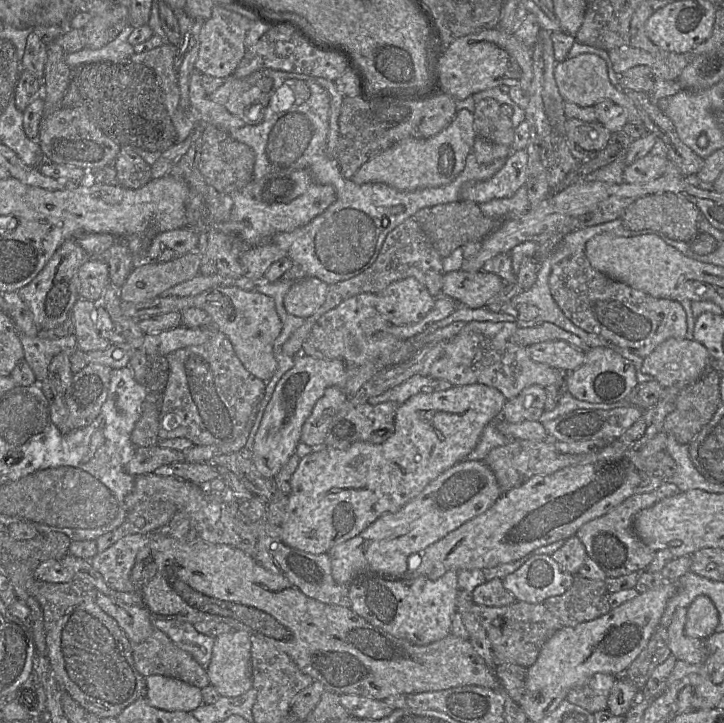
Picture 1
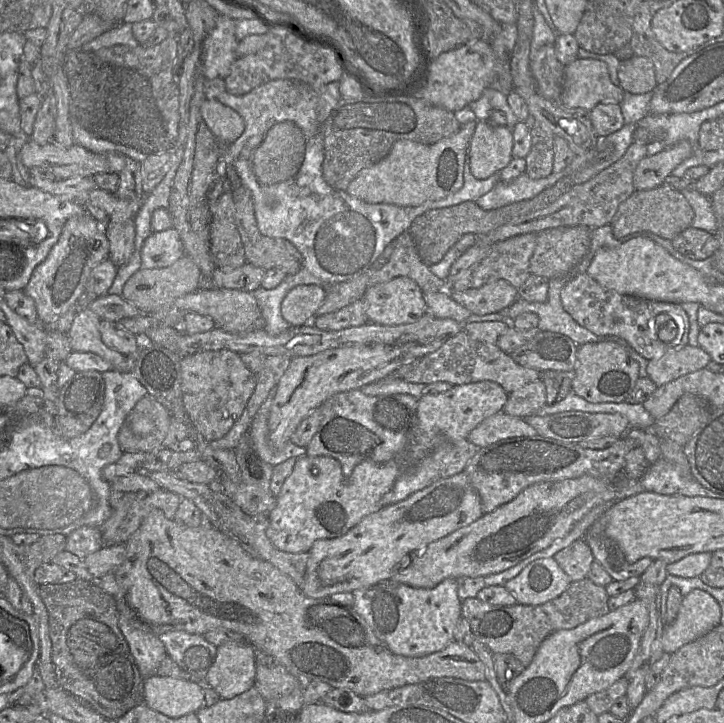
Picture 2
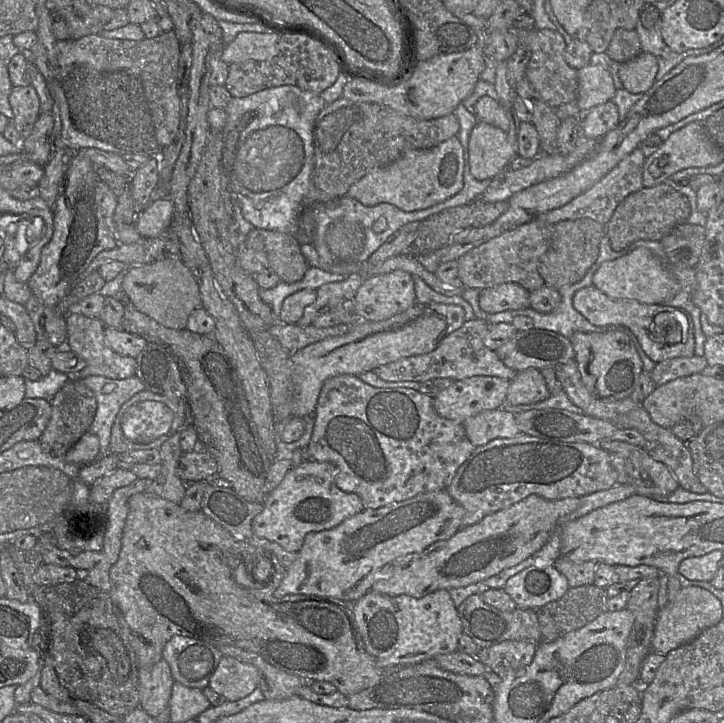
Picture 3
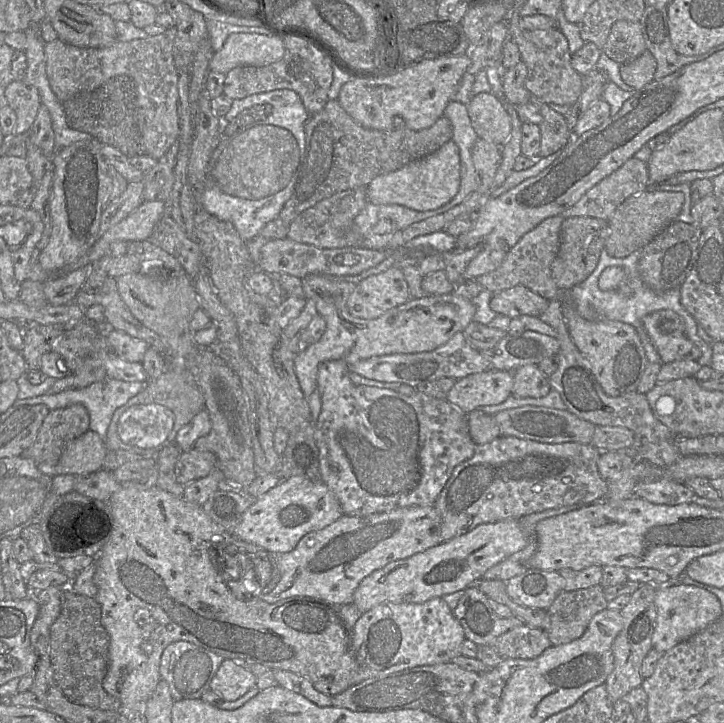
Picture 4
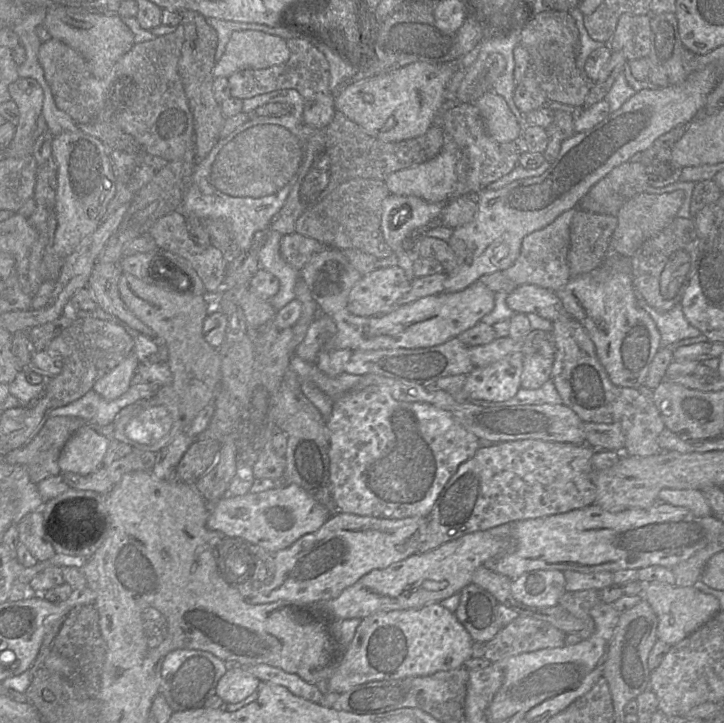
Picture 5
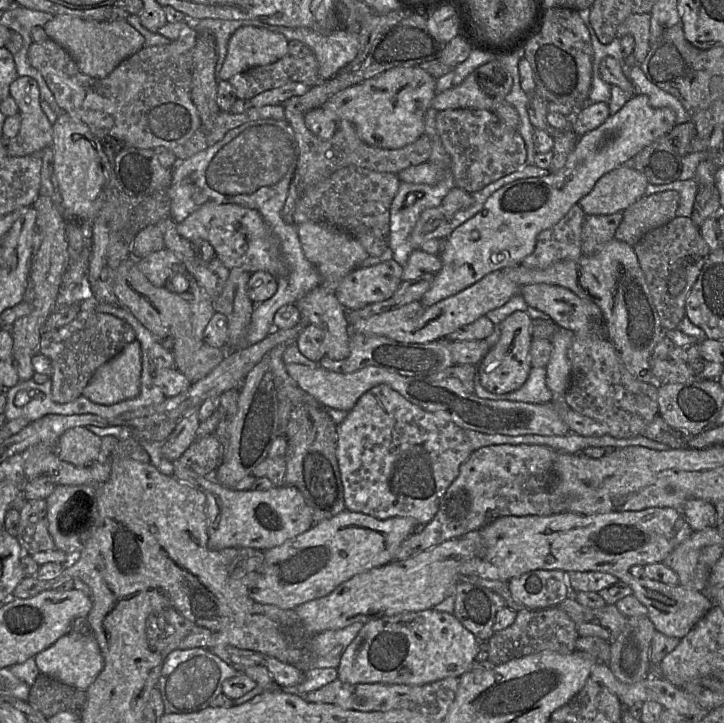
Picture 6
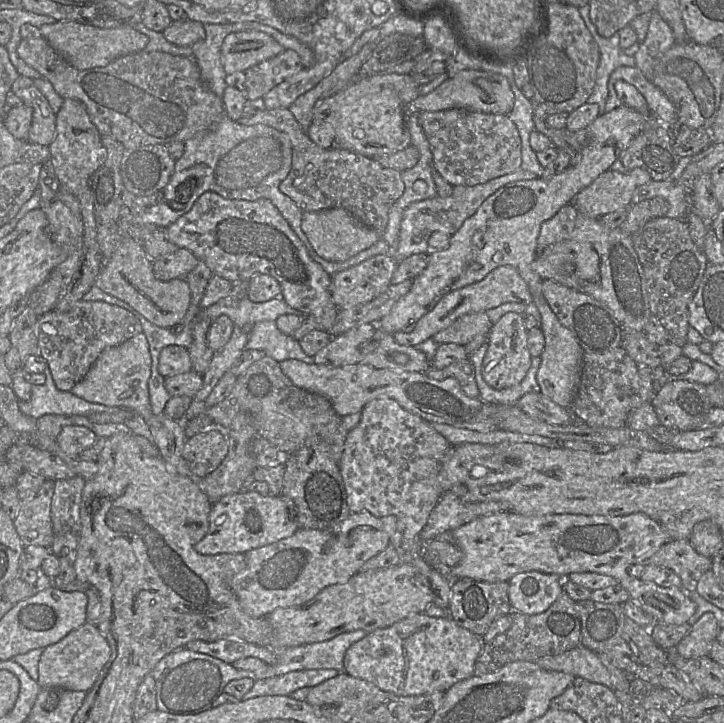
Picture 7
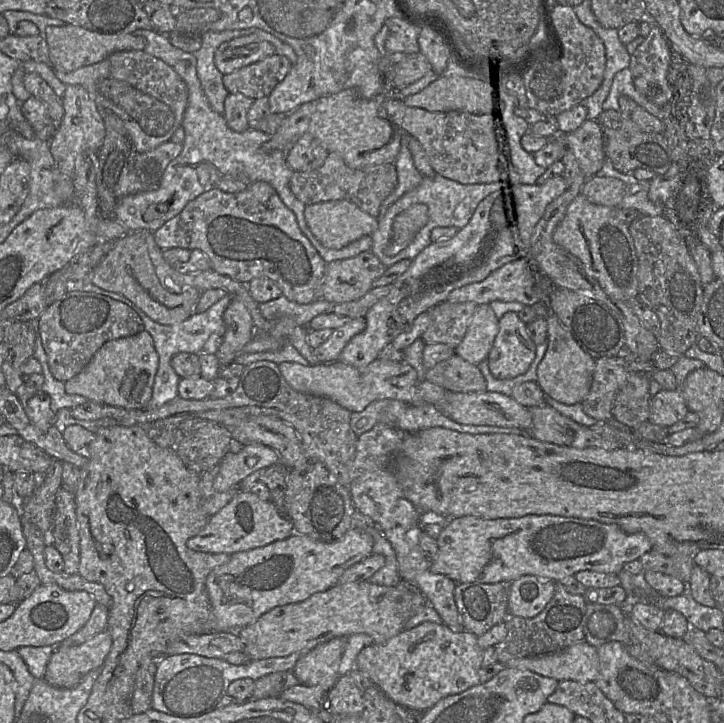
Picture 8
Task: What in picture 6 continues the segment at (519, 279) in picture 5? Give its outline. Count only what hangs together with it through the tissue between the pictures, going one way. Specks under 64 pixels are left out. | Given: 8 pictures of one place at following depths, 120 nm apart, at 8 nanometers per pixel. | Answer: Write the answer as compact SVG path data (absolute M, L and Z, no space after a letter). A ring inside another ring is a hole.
M573 205L559 222L538 234L534 251L520 265L530 269L546 269L555 262L580 257L584 218L581 207Z

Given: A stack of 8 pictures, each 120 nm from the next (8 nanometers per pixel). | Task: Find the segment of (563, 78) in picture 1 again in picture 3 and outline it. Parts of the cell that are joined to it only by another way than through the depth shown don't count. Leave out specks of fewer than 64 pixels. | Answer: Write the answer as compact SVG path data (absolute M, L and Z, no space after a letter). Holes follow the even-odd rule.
M588 64L577 70L577 76L575 103L582 113L613 99L616 88L610 72L603 66Z

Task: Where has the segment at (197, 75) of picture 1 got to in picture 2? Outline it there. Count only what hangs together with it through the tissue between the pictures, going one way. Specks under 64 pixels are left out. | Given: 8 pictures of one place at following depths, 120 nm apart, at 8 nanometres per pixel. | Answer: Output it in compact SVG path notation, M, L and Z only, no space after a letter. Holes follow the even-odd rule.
M205 99L201 105L202 118L220 145L230 145L245 130L243 118L218 100Z

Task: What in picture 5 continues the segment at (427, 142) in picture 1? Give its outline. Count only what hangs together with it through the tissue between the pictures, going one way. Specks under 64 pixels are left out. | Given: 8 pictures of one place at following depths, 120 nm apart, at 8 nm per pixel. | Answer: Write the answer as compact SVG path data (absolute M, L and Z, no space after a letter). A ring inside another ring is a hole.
M441 150L424 163L389 174L384 182L392 195L415 196L438 203L456 189L455 168L456 157Z

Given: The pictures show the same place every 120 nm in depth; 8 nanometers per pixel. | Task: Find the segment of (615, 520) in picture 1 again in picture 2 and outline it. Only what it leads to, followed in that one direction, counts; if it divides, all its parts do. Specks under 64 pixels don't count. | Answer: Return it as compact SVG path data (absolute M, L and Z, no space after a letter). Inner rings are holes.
M600 518L588 529L584 538L591 548L594 560L597 560L617 581L640 577L654 561L650 557L644 557L634 563L629 563L619 545L603 533Z

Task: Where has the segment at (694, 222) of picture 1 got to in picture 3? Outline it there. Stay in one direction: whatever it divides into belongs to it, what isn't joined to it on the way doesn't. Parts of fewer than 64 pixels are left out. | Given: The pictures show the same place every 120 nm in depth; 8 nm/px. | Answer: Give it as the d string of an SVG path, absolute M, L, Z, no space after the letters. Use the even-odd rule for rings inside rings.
M661 183L651 188L643 187L620 202L605 226L605 234L611 248L620 251L638 240L661 240L674 227L686 222L690 213L688 198L668 184Z

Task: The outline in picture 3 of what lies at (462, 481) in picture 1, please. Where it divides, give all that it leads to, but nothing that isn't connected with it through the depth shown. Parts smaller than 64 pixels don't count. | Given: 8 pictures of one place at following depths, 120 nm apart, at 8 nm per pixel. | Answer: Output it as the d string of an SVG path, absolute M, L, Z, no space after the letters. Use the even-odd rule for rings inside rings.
M446 489L418 494L378 509L364 509L334 528L306 534L296 560L274 592L275 598L288 594L331 597L357 601L371 591L377 574L385 565L431 544L446 540L462 528L464 509Z

